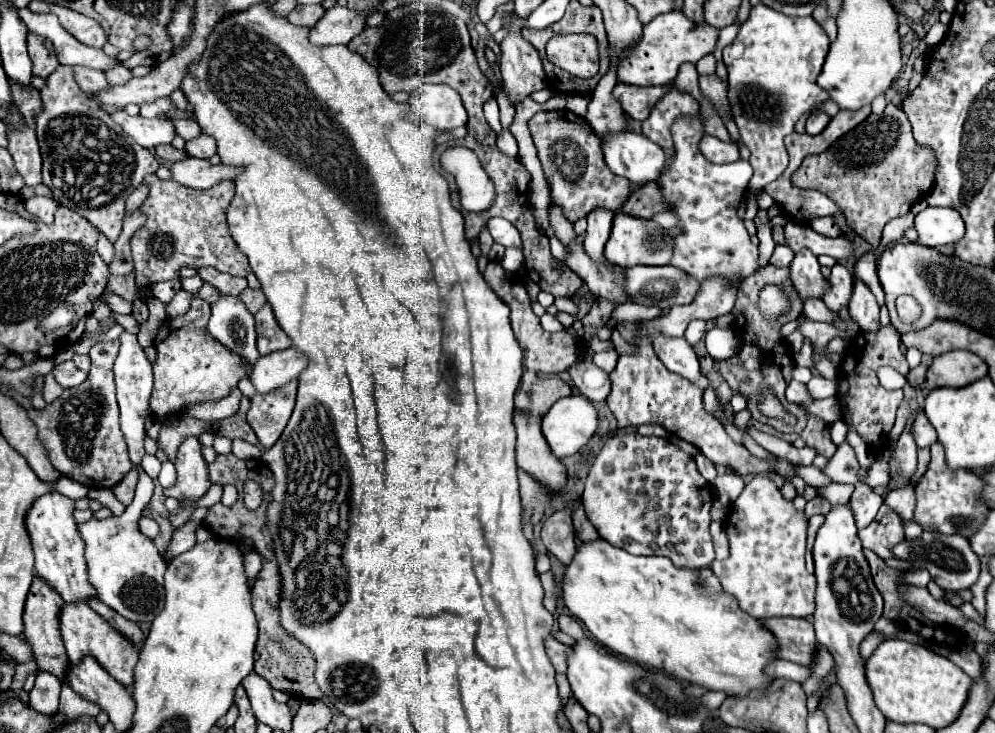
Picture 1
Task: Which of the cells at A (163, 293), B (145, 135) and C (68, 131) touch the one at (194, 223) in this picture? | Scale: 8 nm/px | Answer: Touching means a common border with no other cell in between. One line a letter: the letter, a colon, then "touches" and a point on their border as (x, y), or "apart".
A: touches (163, 280)
B: apart
C: touches (148, 174)

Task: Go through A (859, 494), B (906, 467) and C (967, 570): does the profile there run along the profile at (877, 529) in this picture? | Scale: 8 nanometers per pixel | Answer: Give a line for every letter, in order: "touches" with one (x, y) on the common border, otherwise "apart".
A: touches (873, 520)
B: apart
C: touches (895, 546)

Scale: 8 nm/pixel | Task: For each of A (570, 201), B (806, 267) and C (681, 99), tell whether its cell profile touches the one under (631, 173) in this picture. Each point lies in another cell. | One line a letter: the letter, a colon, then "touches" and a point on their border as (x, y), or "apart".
A: touches (612, 170)
B: apart
C: touches (654, 142)

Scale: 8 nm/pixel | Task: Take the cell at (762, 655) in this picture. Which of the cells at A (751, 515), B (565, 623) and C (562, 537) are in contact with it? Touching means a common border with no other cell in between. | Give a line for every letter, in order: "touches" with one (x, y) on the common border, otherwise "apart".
A: touches (733, 595)
B: touches (576, 619)
C: touches (572, 557)

